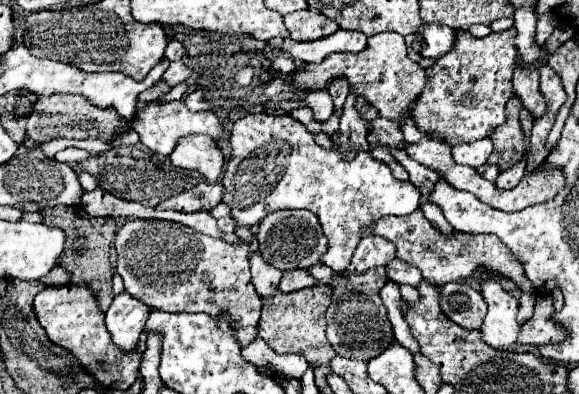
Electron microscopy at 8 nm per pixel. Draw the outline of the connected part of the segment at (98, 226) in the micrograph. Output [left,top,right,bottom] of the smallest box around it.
[41,205,117,311]

